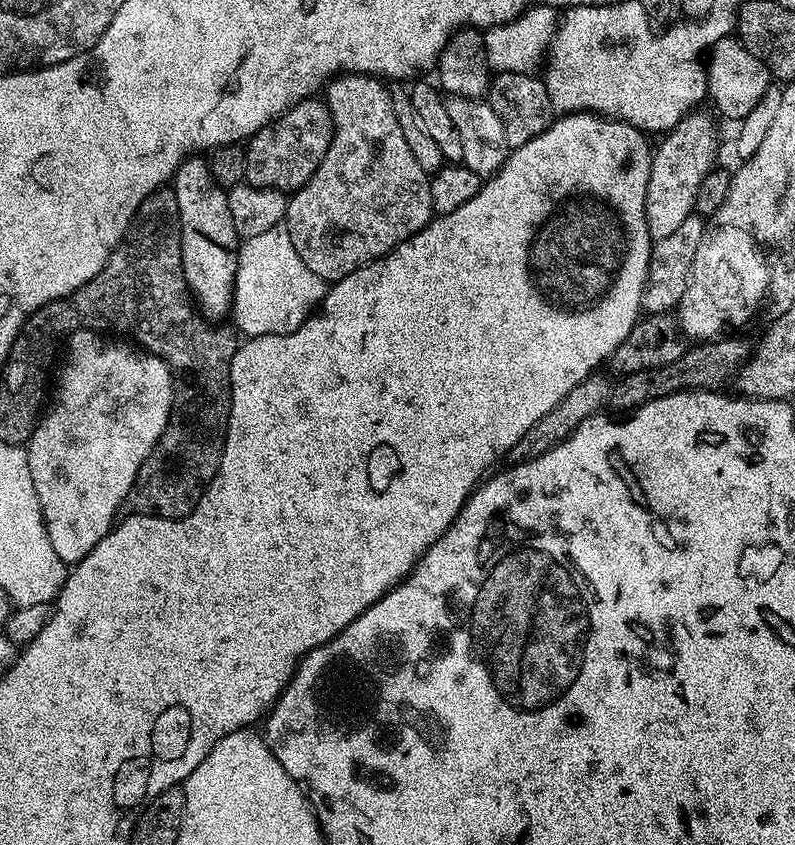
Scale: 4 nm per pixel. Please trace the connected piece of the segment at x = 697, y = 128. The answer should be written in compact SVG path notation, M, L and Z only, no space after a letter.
M693 110L688 115L681 118L670 131L663 137L664 140L659 145L655 145L652 153L652 165L650 166L650 182L646 186L646 222L648 223L648 233L653 241L667 238L669 234L674 234L686 218L693 215L696 204L696 195L700 192L700 187L704 184L704 179L708 176L708 171L712 168L712 163L716 160L716 124L707 116L704 110Z

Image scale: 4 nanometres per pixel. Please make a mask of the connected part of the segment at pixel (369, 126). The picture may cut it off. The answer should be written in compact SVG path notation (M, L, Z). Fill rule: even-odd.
M341 74L328 81L326 85L326 103L332 115L332 141L310 182L302 186L298 191L288 196L288 209L283 218L283 225L290 234L290 242L294 242L294 250L298 250L298 258L318 274L326 282L335 282L346 278L354 270L382 258L388 252L393 252L402 242L406 242L414 234L418 234L434 218L432 203L430 202L430 176L429 173L418 166L414 159L414 153L410 151L410 146L406 146L406 137L402 135L402 126L398 126L398 118L394 118L394 106L392 105L392 92L386 87L383 79L375 76L361 76L359 74Z

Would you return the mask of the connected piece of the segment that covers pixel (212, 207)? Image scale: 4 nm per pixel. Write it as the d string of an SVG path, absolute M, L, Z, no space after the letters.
M193 154L184 160L170 181L178 198L182 270L188 290L201 313L209 321L220 322L232 310L232 295L236 285L236 253L238 237L234 218L230 218L230 202L225 189L213 178L203 155Z

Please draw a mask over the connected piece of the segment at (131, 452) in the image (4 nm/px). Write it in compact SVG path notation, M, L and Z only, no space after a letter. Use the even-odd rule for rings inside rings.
M80 328L77 332L71 333L67 337L66 343L68 343L68 357L64 360L64 369L61 370L60 381L56 384L56 393L53 396L51 393L50 403L43 415L39 417L36 429L28 439L26 447L30 462L30 478L34 478L34 490L38 494L38 502L42 510L46 534L50 538L50 546L54 546L54 554L58 554L58 558L62 558L65 566L71 566L82 558L86 558L86 554L90 554L90 550L94 550L94 546L98 546L98 542L102 542L104 535L114 527L114 521L117 519L122 502L126 498L142 462L158 442L162 430L166 430L166 422L172 409L172 369L168 368L166 362L154 355L153 352L143 351L131 343L128 343L129 345L119 344L116 340L107 340L104 334L90 328Z

